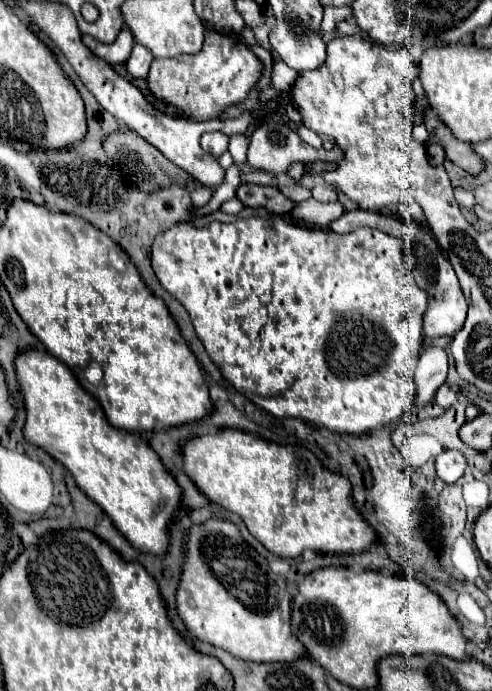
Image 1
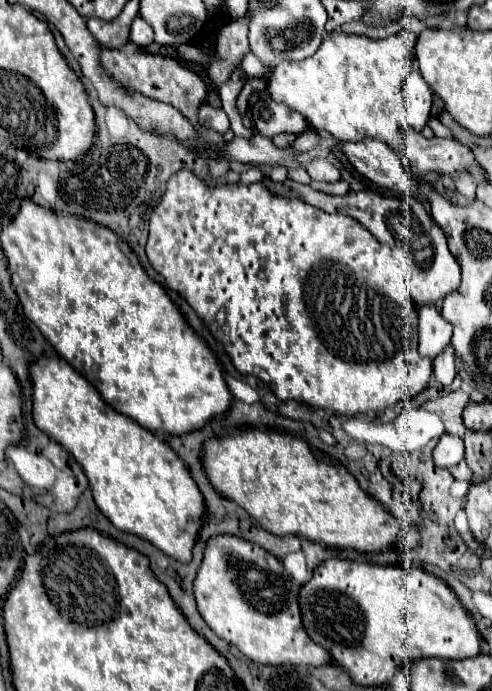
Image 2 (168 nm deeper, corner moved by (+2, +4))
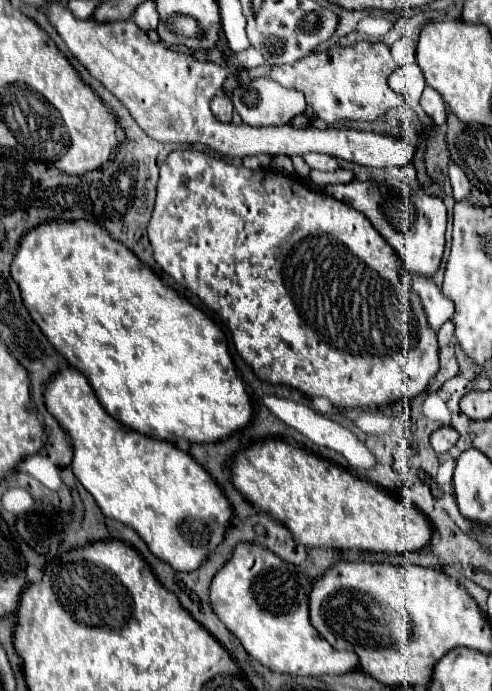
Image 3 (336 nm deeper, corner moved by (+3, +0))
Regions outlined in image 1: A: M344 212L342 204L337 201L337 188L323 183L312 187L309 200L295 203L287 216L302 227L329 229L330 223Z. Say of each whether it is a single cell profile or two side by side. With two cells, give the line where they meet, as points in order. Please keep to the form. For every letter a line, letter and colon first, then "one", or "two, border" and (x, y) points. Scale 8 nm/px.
A: two, border (310, 197), (323, 203), (337, 201)

